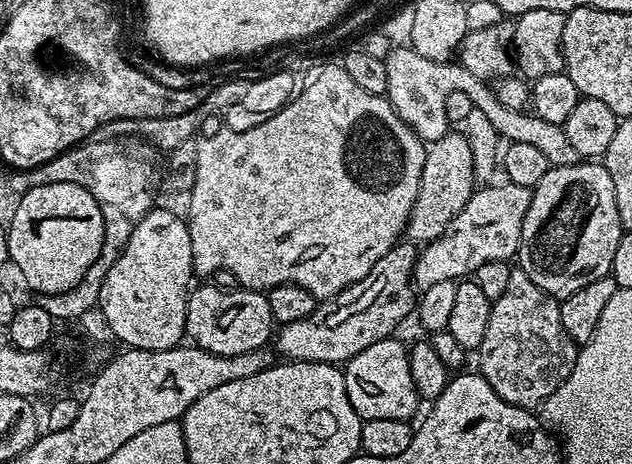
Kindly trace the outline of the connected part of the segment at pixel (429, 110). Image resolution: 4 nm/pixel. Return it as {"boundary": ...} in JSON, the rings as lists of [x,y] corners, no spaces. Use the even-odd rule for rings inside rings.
{"boundary":[[[409,45],[394,46],[385,60],[385,77],[389,77],[389,85],[385,98],[391,102],[391,107],[417,133],[424,144],[431,144],[438,138],[445,137],[449,131],[449,124],[445,117],[445,101],[449,93],[457,93],[457,87],[451,87],[448,73],[456,64],[451,61],[429,61],[429,57],[422,57]]]}

